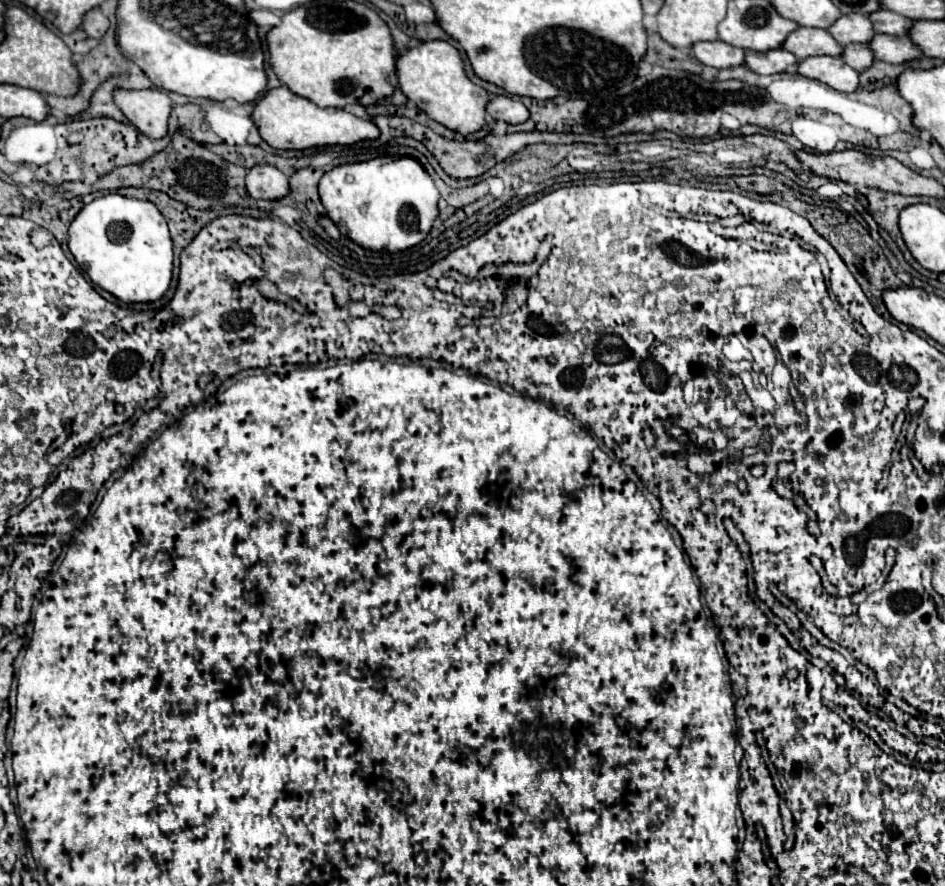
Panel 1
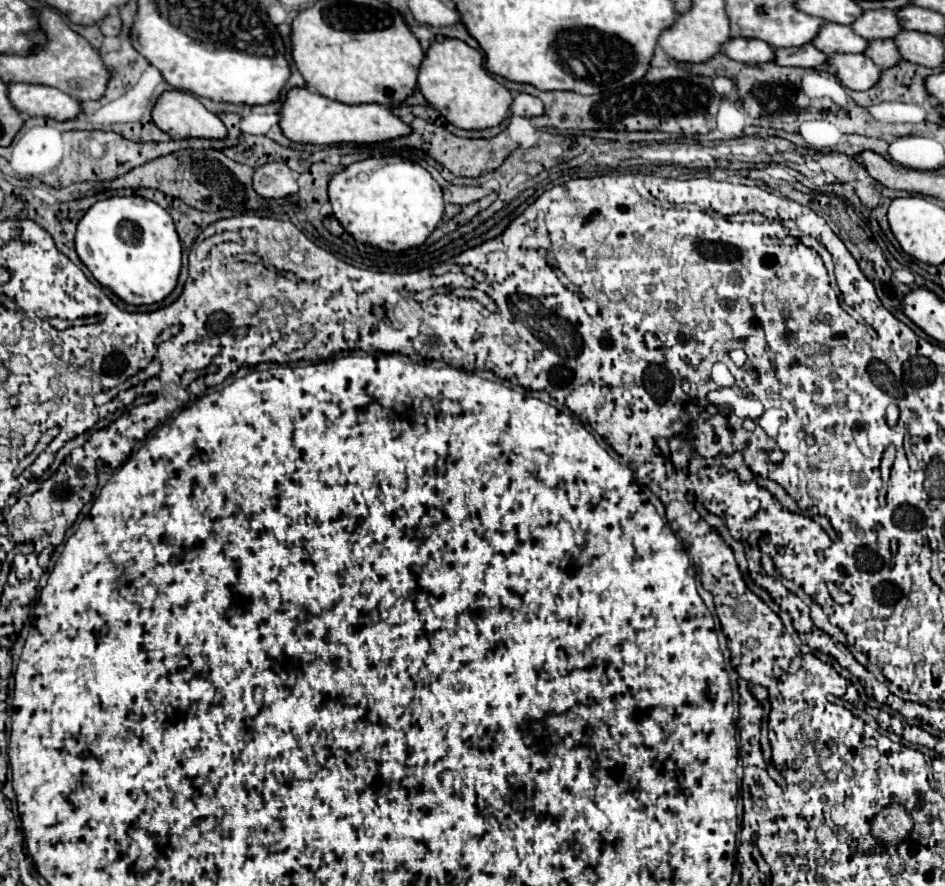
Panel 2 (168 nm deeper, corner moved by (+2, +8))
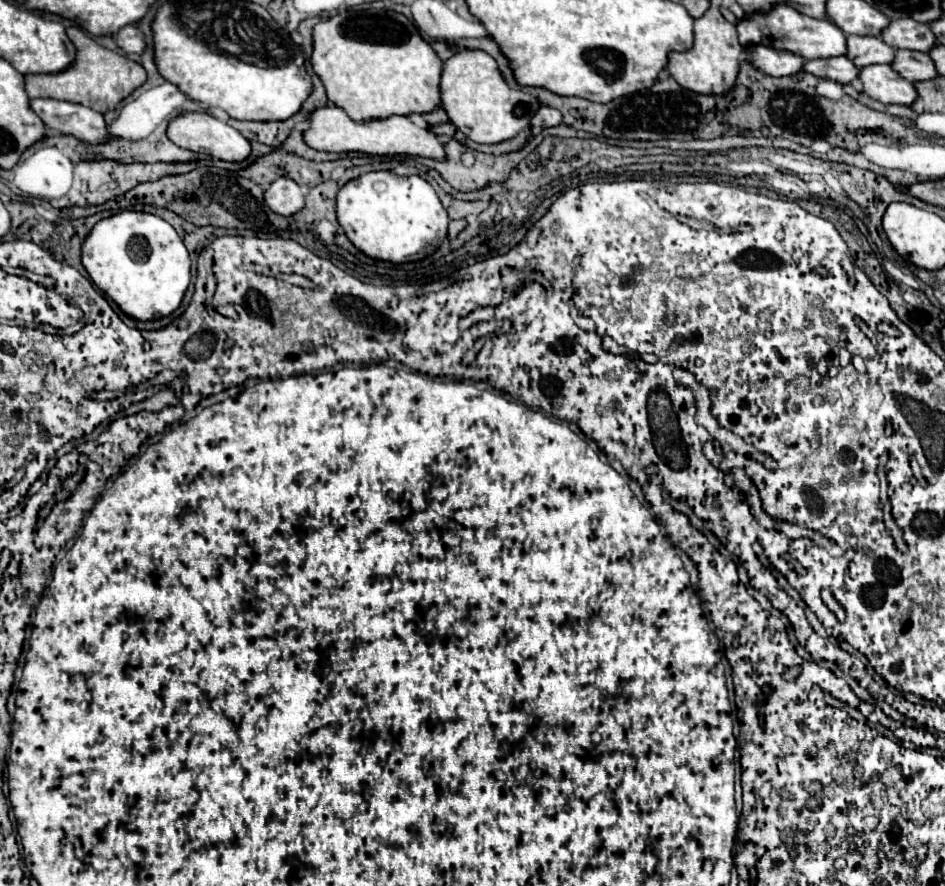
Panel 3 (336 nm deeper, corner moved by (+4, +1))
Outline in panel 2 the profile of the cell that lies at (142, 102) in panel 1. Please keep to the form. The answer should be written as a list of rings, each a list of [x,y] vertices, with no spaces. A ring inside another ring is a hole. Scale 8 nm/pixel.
[[[164,92],[152,110],[152,118],[172,138],[220,140],[228,136],[224,122],[188,92]]]

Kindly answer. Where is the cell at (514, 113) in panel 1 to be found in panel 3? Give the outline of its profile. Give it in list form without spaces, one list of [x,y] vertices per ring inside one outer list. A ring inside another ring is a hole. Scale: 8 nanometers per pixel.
[[[540,107],[538,111],[536,111],[536,115],[532,117],[532,123],[530,123],[530,127],[534,127],[534,131],[540,131],[540,129],[544,129],[544,127],[554,127],[554,125],[558,125],[562,121],[562,115],[560,115],[560,111],[558,109],[552,109],[552,107]]]

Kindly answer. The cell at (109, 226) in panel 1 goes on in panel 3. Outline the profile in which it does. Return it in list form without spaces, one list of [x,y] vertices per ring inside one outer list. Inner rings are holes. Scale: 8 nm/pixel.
[[[120,211],[116,215],[100,219],[82,243],[82,265],[88,271],[96,287],[110,297],[128,317],[138,321],[150,321],[170,315],[178,309],[188,285],[190,285],[190,255],[170,223],[144,211]]]

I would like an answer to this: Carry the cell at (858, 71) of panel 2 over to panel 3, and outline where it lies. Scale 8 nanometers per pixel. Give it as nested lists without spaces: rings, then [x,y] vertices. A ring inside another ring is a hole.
[[[872,65],[872,67],[860,67],[858,75],[862,83],[862,93],[882,101],[886,105],[898,103],[898,105],[910,105],[916,99],[916,89],[910,81],[902,79],[896,71],[890,69],[890,65]]]

